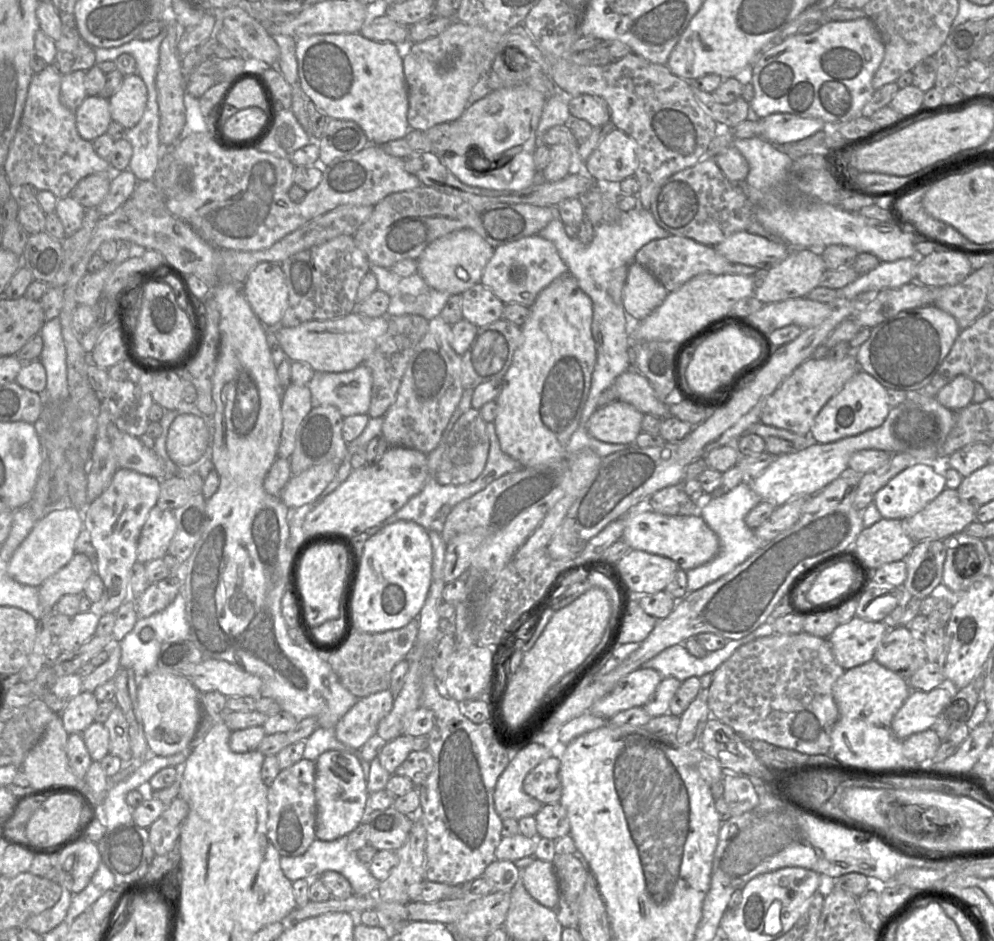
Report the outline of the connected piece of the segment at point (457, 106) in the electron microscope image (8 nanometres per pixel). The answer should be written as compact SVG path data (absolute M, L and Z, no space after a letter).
M455 20L439 35L412 44L403 58L409 102L407 120L412 129L427 131L435 125L455 121L463 114L472 88L491 70L501 36Z

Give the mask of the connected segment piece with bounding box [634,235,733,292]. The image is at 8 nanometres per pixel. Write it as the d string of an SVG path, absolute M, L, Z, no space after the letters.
M676 235L650 241L639 249L634 262L648 269L669 292L675 291L700 274L729 274L733 266L733 263L720 254L715 247Z

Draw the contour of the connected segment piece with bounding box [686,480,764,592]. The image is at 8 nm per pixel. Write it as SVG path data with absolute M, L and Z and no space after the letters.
M745 480L734 489L721 496L708 496L699 507L699 514L707 525L717 534L720 548L717 555L709 562L690 569L687 572L688 592L695 592L728 574L744 563L751 555L764 546L755 531L745 523L746 515L761 502L749 480Z

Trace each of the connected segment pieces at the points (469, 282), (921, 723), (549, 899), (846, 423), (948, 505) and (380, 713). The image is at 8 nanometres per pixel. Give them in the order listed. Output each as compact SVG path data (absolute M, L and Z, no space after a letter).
M471 229L455 231L430 243L417 259L417 272L432 288L462 295L473 285L481 282L484 268L494 254L493 248L484 238Z
M944 684L929 692L912 690L893 717L894 735L904 741L913 734L931 729L939 714L954 696L954 686Z
M535 858L522 870L520 880L534 900L547 908L556 908L559 901L559 884L551 862Z
M858 371L818 413L810 431L811 440L826 444L877 428L884 423L890 409L887 389L872 375Z
M946 488L932 502L904 520L909 536L915 541L944 540L963 532L976 520L976 505L960 499L956 489Z
M390 689L359 698L335 726L337 740L352 750L360 750L375 734L379 722L389 714L394 699Z

